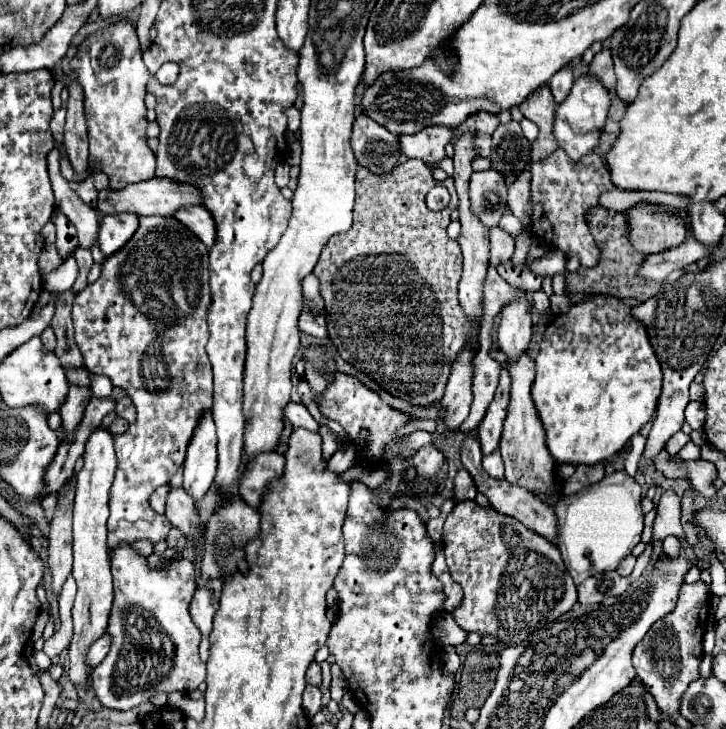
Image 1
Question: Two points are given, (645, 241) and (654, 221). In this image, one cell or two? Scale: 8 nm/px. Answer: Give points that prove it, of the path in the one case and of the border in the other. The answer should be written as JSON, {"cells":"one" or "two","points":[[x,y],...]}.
{"cells":"one","points":[[653,233]]}

